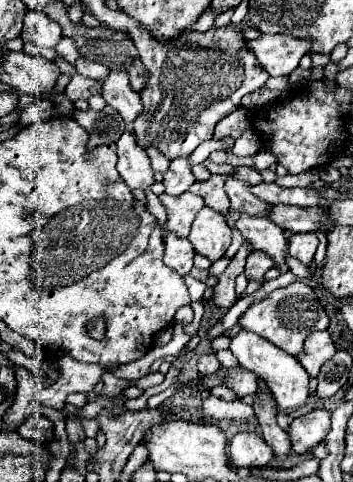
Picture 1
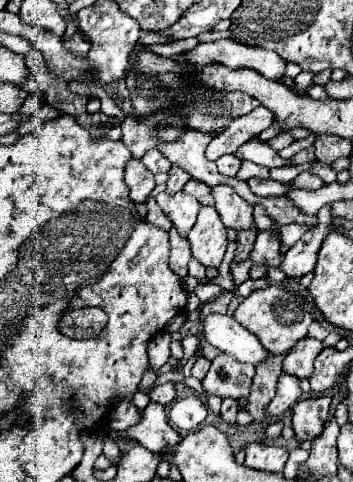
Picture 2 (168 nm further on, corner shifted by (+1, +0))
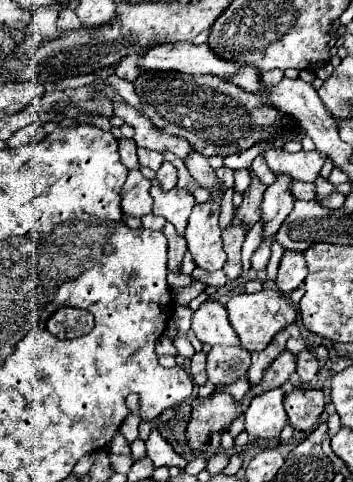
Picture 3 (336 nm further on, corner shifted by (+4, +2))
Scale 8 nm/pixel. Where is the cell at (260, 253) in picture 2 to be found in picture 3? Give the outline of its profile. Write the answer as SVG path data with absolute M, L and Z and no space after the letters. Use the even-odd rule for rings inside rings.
M276 173L276 181L266 189L262 201L262 219L266 221L264 237L276 235L282 221L292 211L294 197L290 193L290 187L292 187L292 177Z

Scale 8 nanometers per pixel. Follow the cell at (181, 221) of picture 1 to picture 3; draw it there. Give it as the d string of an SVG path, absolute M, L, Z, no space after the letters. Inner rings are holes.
M154 185L150 189L150 195L154 199L154 211L152 213L156 213L158 217L164 217L182 235L186 229L188 217L192 213L192 207L196 205L192 193L188 193L186 189L178 189L178 187L164 191L160 185Z

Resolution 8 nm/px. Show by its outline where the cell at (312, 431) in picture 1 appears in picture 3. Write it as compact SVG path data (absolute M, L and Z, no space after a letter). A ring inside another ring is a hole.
M294 389L284 397L284 409L294 429L310 431L324 411L324 395L318 389Z

